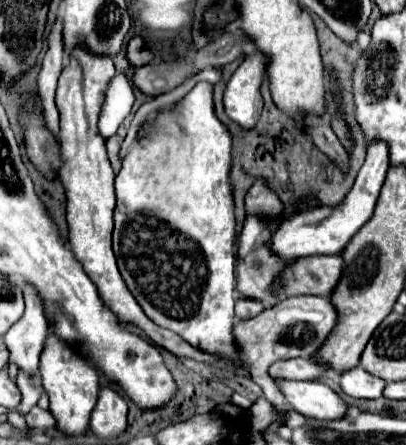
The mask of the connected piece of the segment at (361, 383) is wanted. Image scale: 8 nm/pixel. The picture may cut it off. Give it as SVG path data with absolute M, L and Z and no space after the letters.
M361 366L341 374L341 388L351 398L363 398L363 400L381 398L385 386L387 386L385 380L365 372Z

